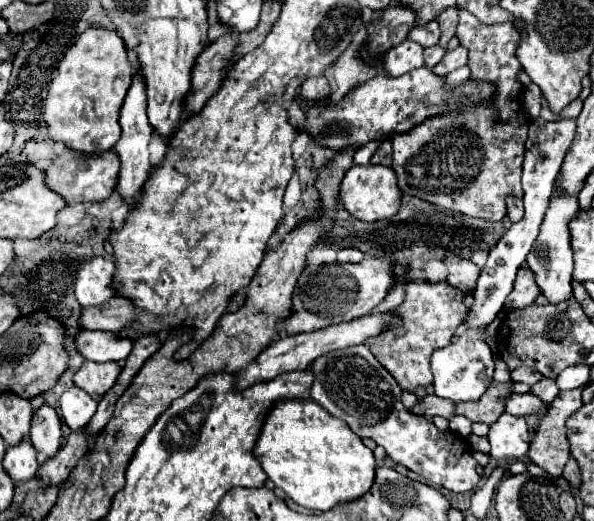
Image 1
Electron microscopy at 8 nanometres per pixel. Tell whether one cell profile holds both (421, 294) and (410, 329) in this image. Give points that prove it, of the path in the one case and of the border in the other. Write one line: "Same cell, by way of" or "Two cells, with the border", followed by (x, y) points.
Same cell, by way of (417, 315)

